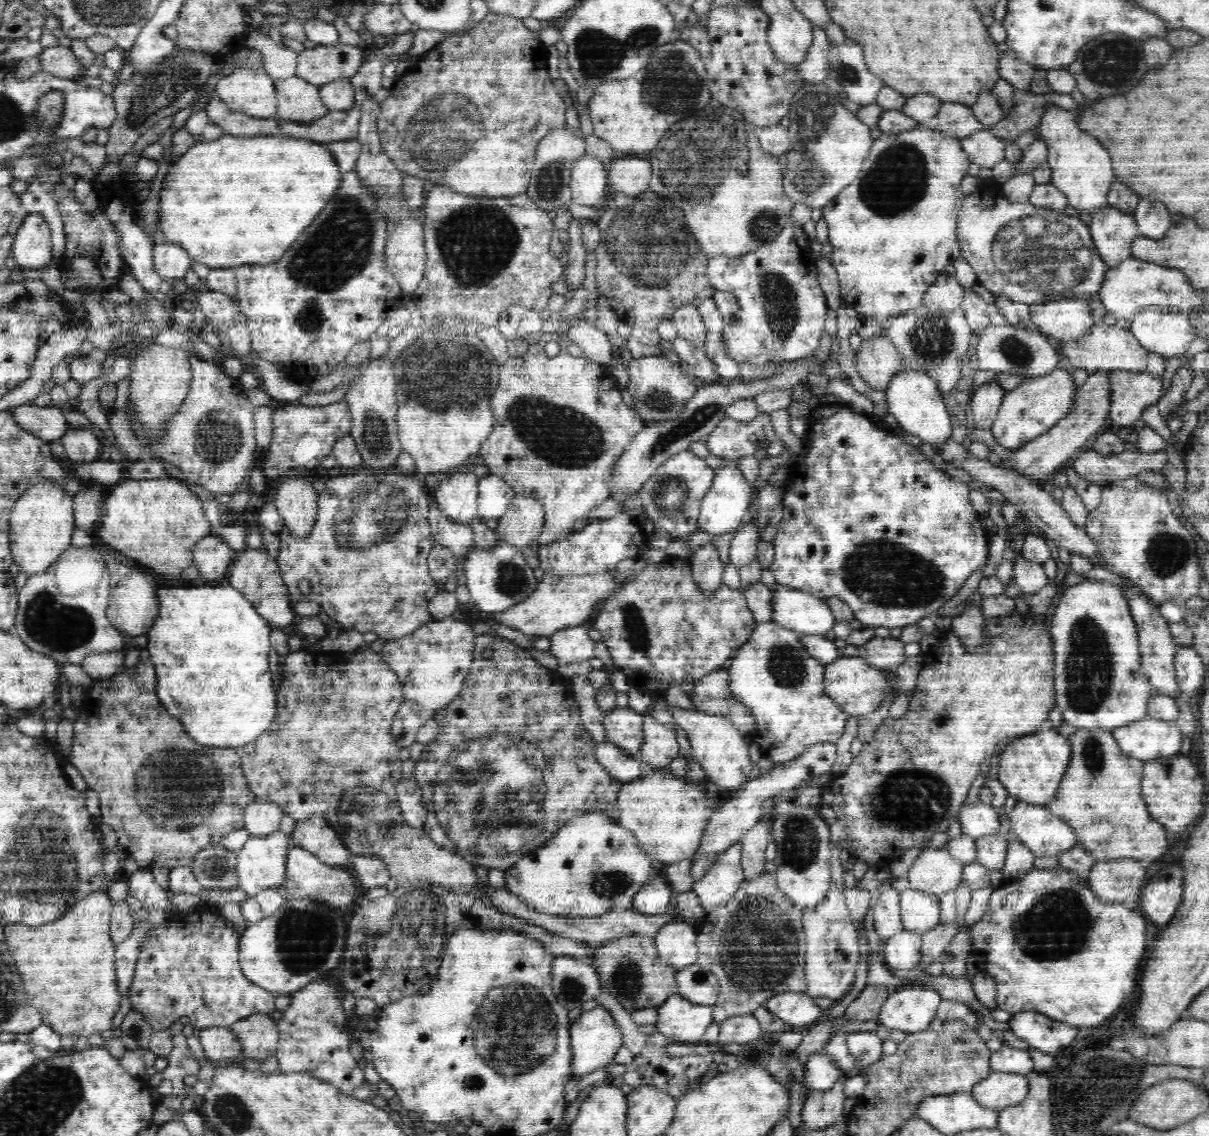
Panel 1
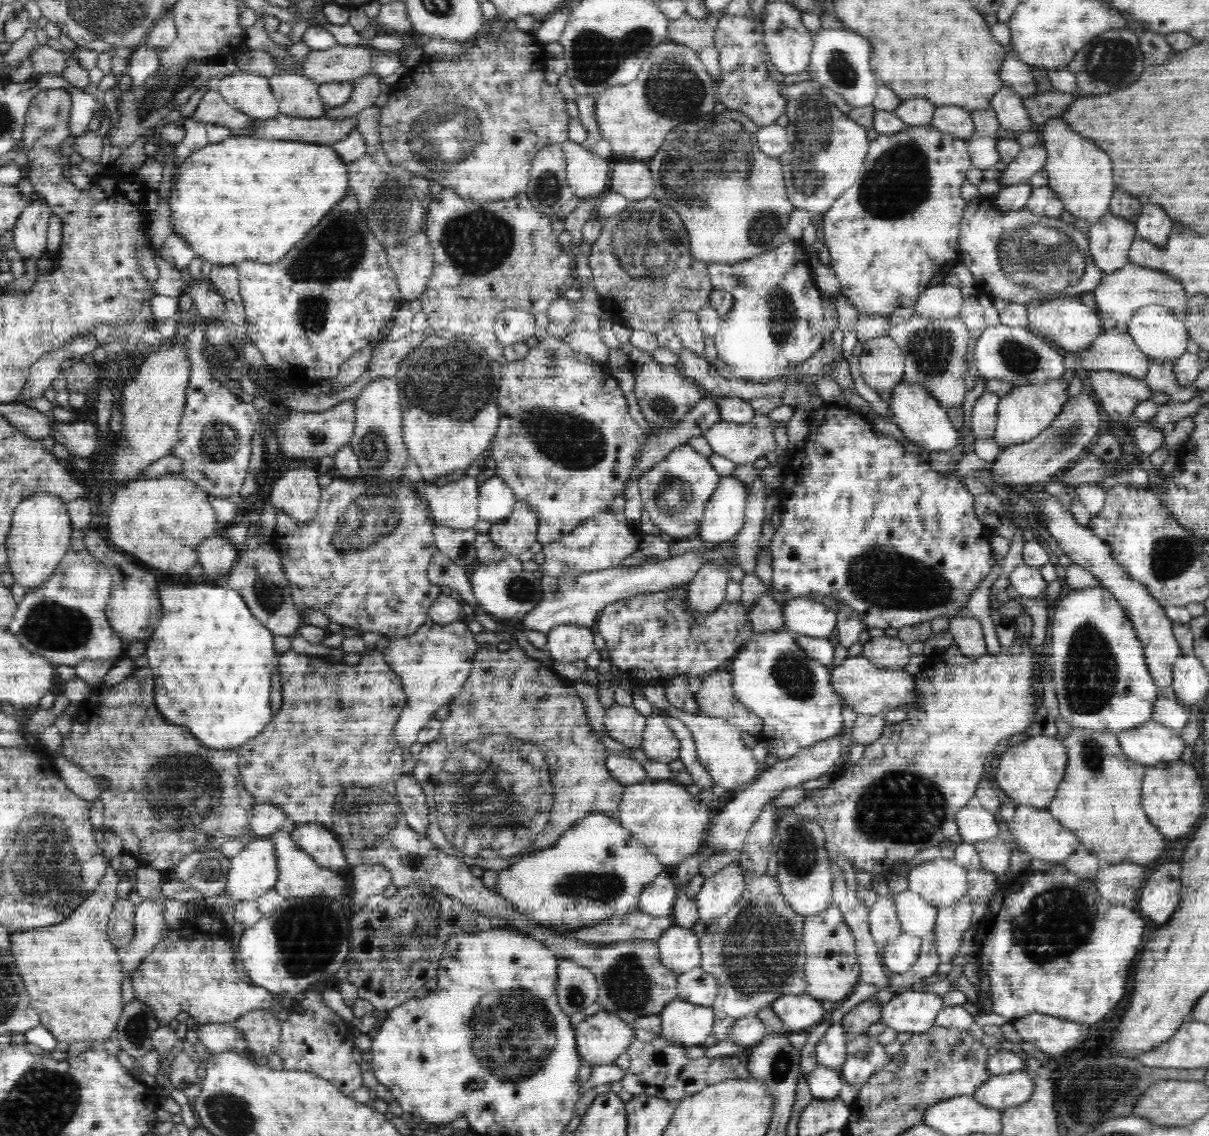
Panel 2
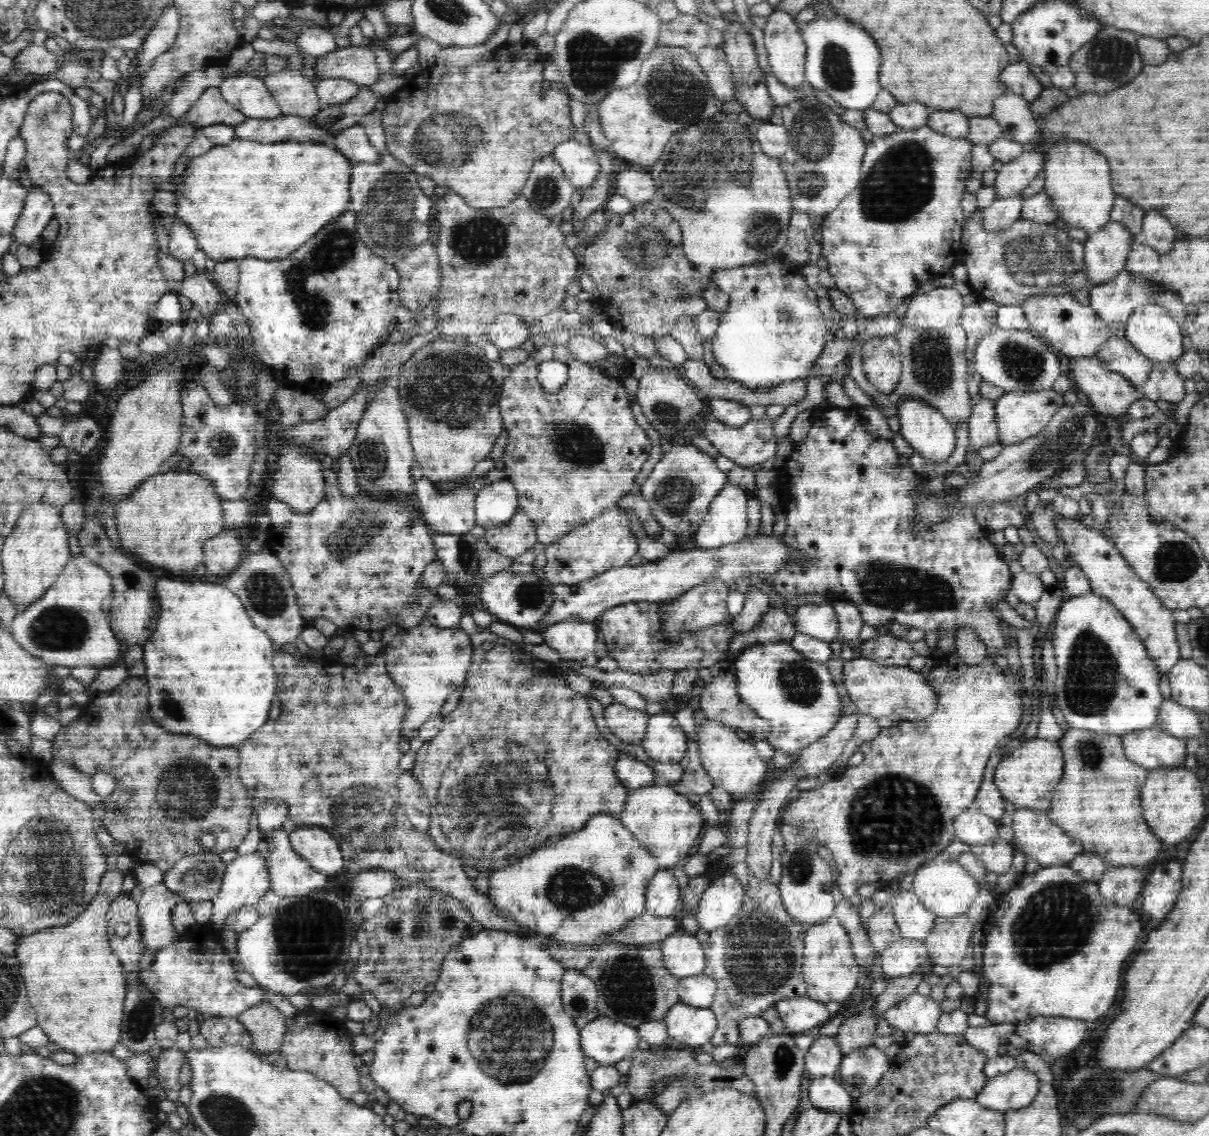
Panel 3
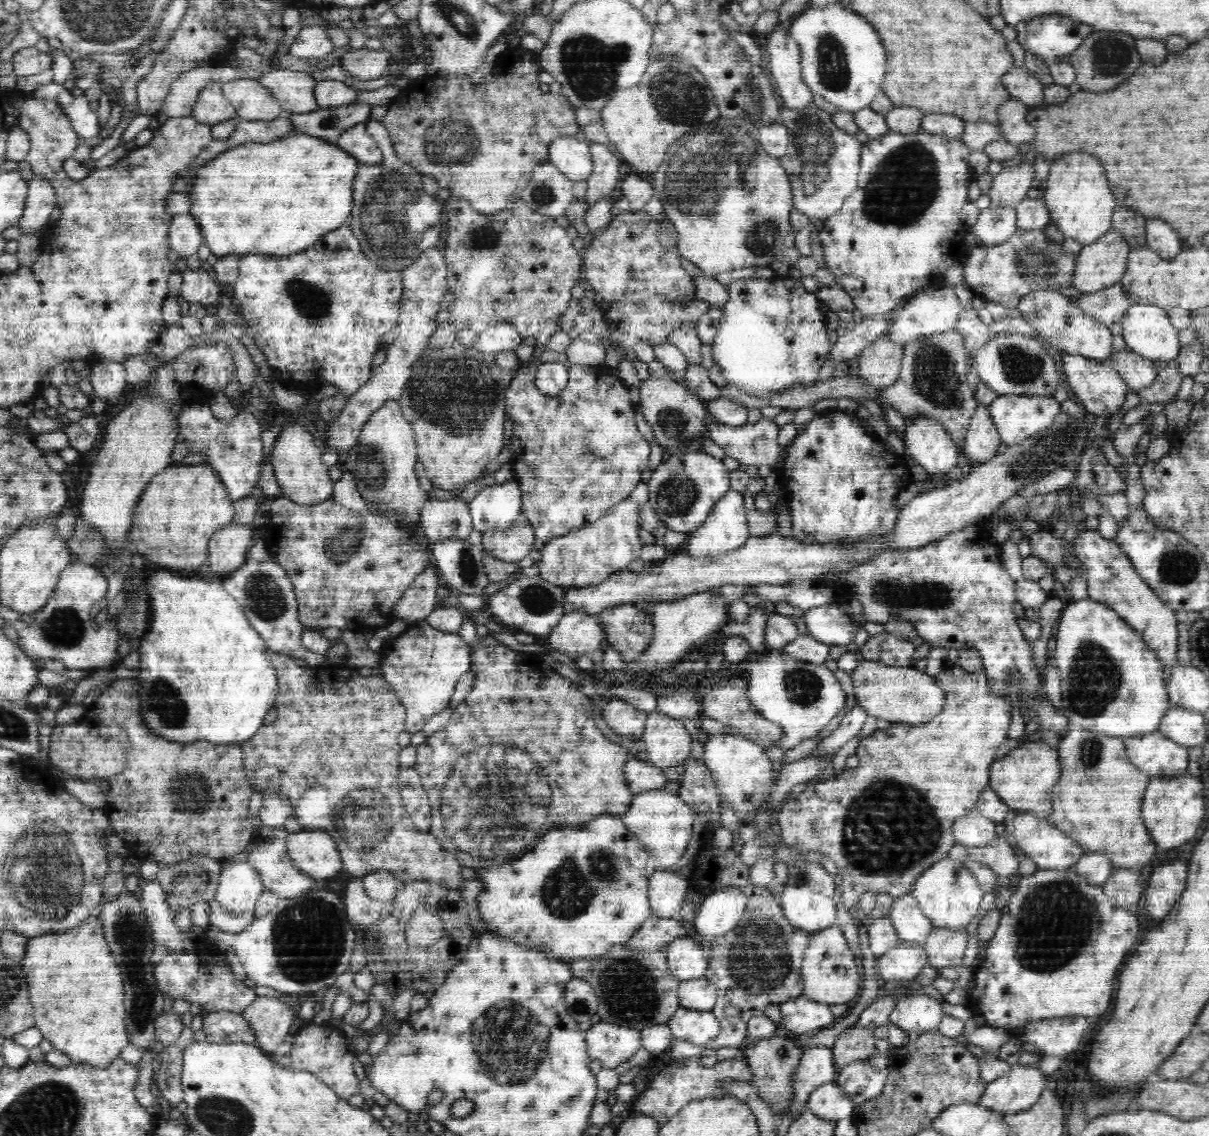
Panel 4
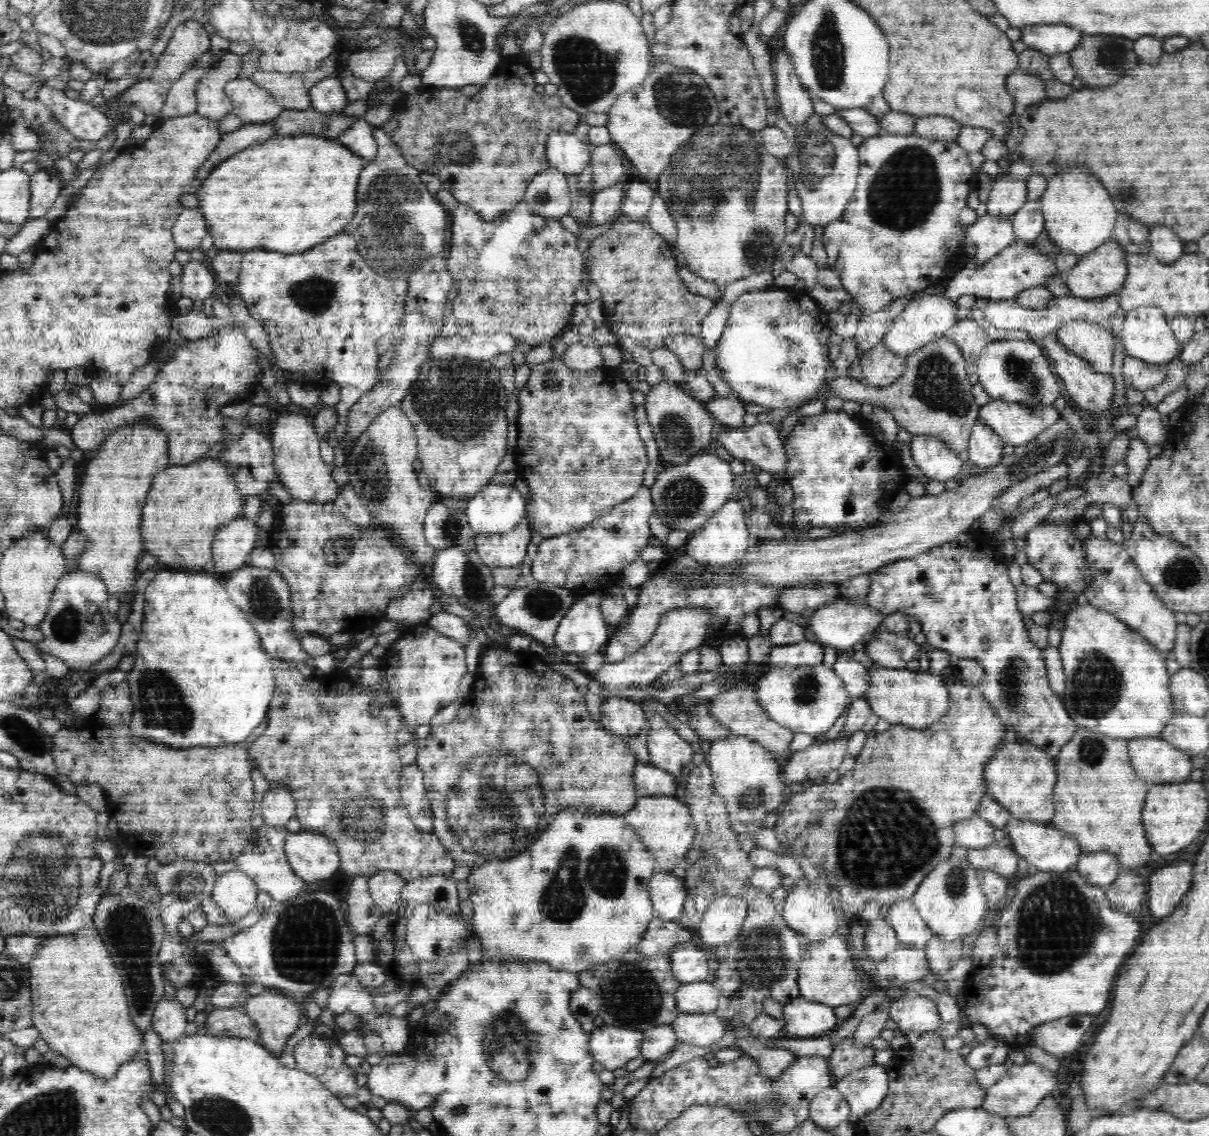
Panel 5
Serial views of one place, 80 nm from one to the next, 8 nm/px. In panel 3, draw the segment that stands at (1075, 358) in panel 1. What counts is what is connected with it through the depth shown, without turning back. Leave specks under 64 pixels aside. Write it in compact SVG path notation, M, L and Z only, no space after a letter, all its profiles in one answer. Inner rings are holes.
M1111 335L1108 338L1108 342L1100 348L1100 352L1095 356L1103 364L1104 368L1123 374L1124 378L1130 379L1134 385L1139 386L1146 384L1146 380L1148 380L1148 376L1150 376L1150 371L1152 370L1152 364L1154 363L1147 356L1136 350L1134 345L1129 340L1126 340L1125 337L1119 339L1116 335Z

